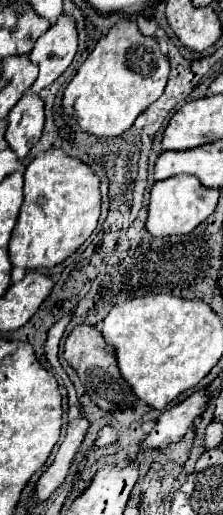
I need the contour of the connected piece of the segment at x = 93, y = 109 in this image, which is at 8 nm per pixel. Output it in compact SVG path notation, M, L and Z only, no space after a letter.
M120 19L104 35L62 95L62 109L74 117L84 133L96 137L116 137L124 133L134 119L154 103L168 79L168 57L160 53L158 41L138 31L136 21Z

